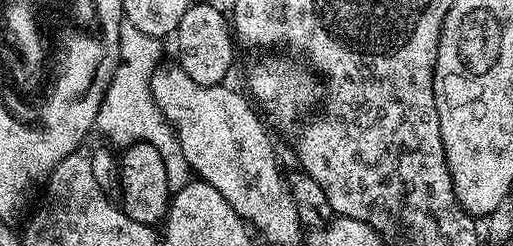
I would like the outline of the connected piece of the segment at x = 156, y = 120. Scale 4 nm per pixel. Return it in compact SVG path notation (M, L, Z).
M123 22L119 38L119 64L115 76L111 78L109 89L103 94L95 118L95 127L109 142L116 143L119 149L126 149L133 143L153 145L153 149L157 149L157 153L161 153L165 161L165 173L169 177L172 192L177 192L192 182L193 172L179 147L175 128L167 122L163 112L157 109L155 100L149 97L151 75L160 66L159 58L163 55L163 45L153 36L141 33L141 29L137 29L131 23Z

